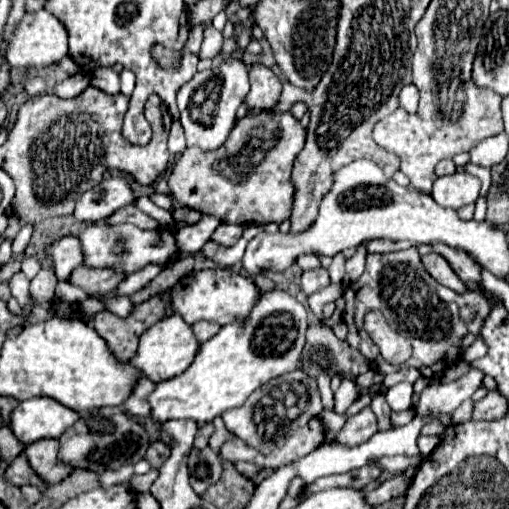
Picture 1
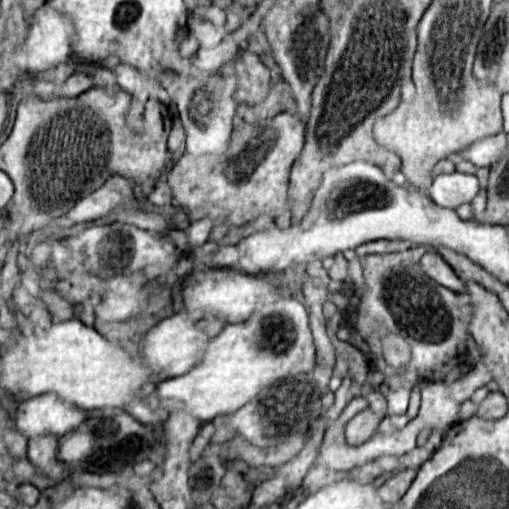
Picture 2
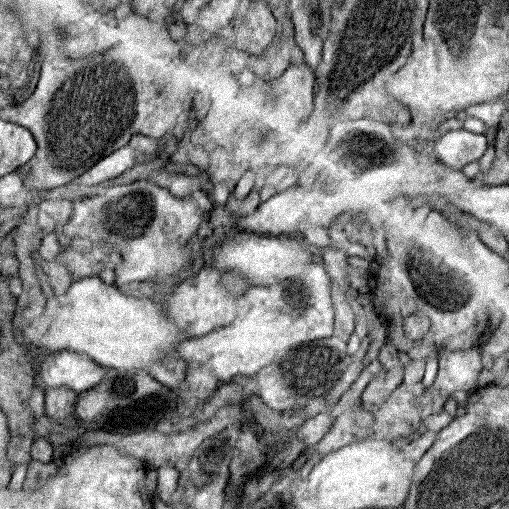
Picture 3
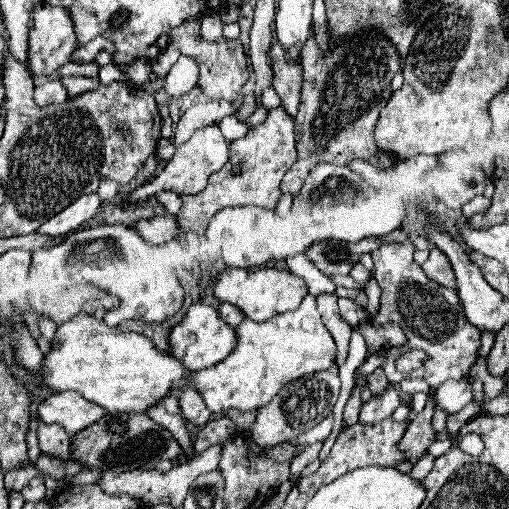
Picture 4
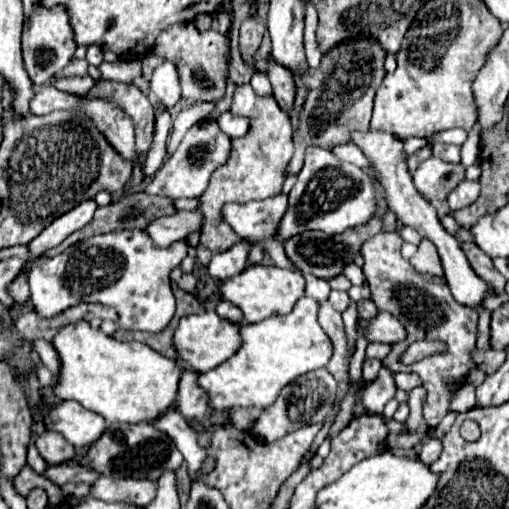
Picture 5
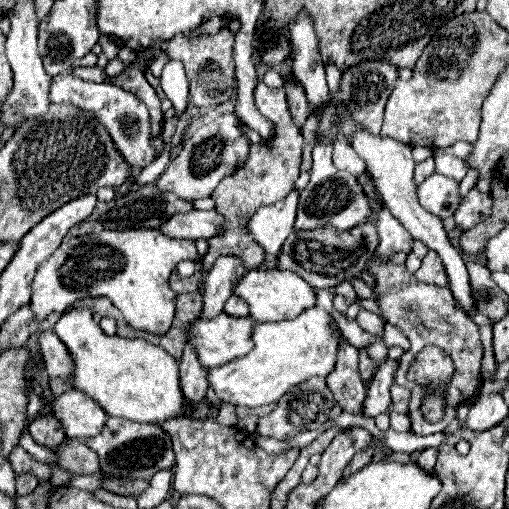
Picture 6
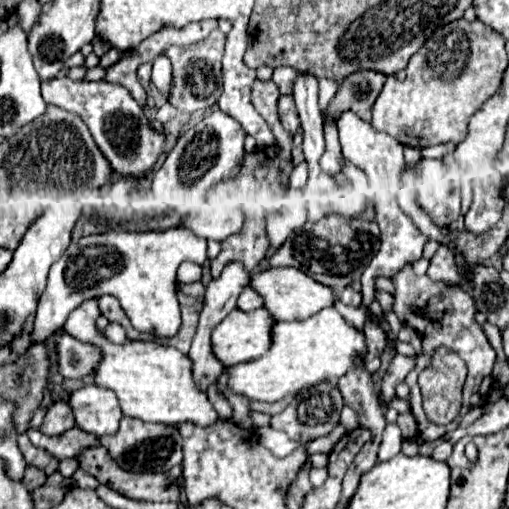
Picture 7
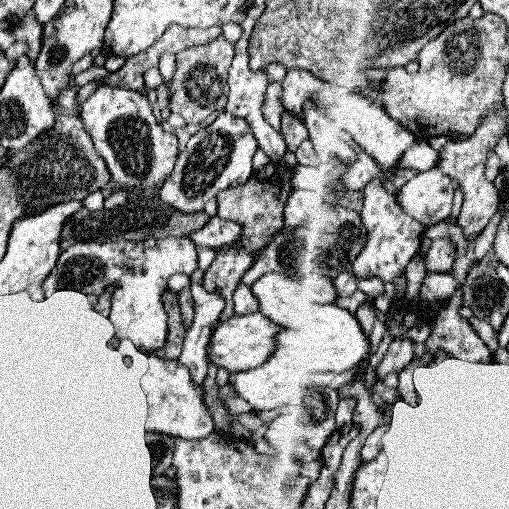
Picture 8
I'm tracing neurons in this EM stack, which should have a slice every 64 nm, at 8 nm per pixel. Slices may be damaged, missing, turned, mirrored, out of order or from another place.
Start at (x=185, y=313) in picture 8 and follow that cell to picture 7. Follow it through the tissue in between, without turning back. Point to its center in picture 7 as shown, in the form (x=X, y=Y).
(x=196, y=289)

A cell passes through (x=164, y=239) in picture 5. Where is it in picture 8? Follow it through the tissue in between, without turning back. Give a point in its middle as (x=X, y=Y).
(x=217, y=233)

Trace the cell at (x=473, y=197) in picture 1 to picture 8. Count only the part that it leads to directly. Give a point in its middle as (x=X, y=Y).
(x=428, y=198)

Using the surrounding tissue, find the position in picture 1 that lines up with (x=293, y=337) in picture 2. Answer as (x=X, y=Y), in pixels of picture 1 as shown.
(x=293, y=337)

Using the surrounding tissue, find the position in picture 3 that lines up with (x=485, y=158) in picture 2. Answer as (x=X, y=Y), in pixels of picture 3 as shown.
(x=494, y=117)

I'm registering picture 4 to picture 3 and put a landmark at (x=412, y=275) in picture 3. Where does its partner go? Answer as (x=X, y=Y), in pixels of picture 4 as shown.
(x=400, y=306)

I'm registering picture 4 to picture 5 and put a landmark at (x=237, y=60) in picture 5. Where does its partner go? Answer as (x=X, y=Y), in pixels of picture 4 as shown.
(x=245, y=65)

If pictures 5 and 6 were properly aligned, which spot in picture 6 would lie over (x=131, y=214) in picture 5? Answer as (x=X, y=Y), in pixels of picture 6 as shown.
(x=138, y=209)

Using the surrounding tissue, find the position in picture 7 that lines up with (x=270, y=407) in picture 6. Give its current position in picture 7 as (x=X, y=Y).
(x=278, y=406)

